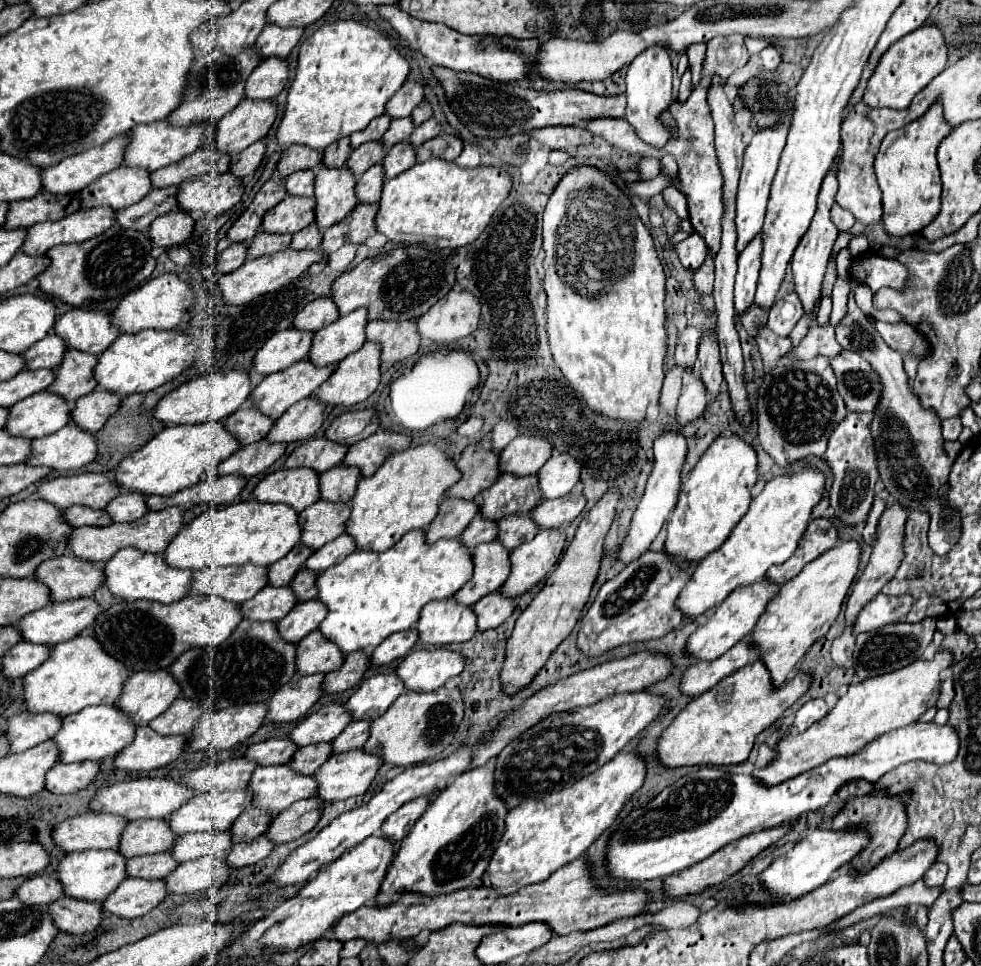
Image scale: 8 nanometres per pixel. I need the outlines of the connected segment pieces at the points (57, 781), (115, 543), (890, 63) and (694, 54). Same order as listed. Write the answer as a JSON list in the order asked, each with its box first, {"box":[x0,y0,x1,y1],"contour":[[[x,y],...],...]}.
[{"box":[47,762,101,794],"contour":[[[77,762],[77,764],[57,764],[47,774],[47,790],[55,794],[69,794],[87,788],[97,772],[101,762]]]},{"box":[69,508,185,562],"contour":[[[165,508],[161,512],[149,512],[135,522],[123,522],[123,524],[115,522],[105,528],[81,526],[81,528],[75,528],[71,534],[69,552],[91,562],[99,562],[99,560],[107,562],[125,546],[137,546],[139,550],[147,550],[147,552],[163,552],[169,546],[169,542],[179,534],[179,530],[185,526],[183,514],[185,514],[183,508]]]},{"box":[863,26,947,110],"contour":[[[921,26],[913,34],[907,34],[905,38],[889,46],[889,50],[879,58],[867,82],[863,102],[869,108],[905,110],[915,98],[915,94],[945,70],[945,64],[947,64],[947,46],[943,42],[941,30],[935,26]]]},{"box":[686,42,706,88],"contour":[[[703,42],[692,44],[686,51],[692,74],[692,88],[695,88],[701,80],[702,63],[706,49],[706,42]]]}]

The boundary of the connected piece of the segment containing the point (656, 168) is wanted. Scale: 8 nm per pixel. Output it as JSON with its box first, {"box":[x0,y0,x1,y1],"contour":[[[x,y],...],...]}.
{"box":[639,158,661,180],"contour":[[[641,158],[639,174],[643,176],[643,180],[655,178],[655,176],[659,176],[659,172],[661,172],[661,160],[659,158]]]}

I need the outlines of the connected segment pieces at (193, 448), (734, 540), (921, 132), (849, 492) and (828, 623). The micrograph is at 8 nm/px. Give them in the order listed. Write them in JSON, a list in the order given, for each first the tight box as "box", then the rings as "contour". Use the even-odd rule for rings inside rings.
[{"box":[113,422,239,496],"contour":[[[203,422],[203,424],[181,424],[167,426],[153,440],[149,440],[137,454],[131,454],[113,470],[113,478],[123,490],[135,490],[145,496],[171,496],[183,488],[189,488],[205,478],[207,470],[215,470],[225,458],[239,448],[237,438],[225,428],[225,422]]]},{"box":[675,466,825,620],"contour":[[[805,466],[801,472],[769,480],[763,492],[751,500],[747,514],[733,528],[725,544],[705,556],[691,572],[689,582],[675,602],[677,610],[683,614],[683,620],[697,620],[697,616],[719,606],[735,588],[759,582],[771,566],[783,564],[795,552],[797,542],[805,532],[809,514],[823,496],[823,484],[825,476],[813,466]]]},{"box":[875,104,951,238],"contour":[[[933,104],[929,112],[895,132],[889,132],[875,158],[875,174],[883,192],[883,228],[893,238],[919,234],[941,210],[941,178],[937,166],[937,146],[951,132],[943,120],[941,104]]]},{"box":[823,412,879,526],"contour":[[[849,412],[835,426],[823,460],[829,464],[831,474],[833,474],[833,484],[829,488],[829,506],[833,510],[833,516],[841,520],[845,526],[863,524],[873,506],[875,484],[879,480],[879,472],[877,472],[877,452],[873,446],[869,424],[861,422],[857,412]]]},{"box":[751,542,859,688],"contour":[[[841,542],[839,546],[833,546],[831,550],[821,554],[821,558],[809,562],[809,566],[805,566],[805,570],[801,570],[797,578],[785,582],[785,586],[779,588],[777,596],[769,600],[765,612],[751,632],[751,644],[759,650],[759,658],[769,670],[775,688],[781,688],[787,682],[789,674],[795,670],[803,654],[833,626],[843,598],[847,596],[847,590],[857,572],[857,566],[859,542]]]}]

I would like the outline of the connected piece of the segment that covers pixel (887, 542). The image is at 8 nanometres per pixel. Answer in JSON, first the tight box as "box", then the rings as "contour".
{"box":[845,502,909,624],"contour":[[[893,502],[879,518],[879,524],[877,524],[877,542],[873,546],[873,552],[871,552],[871,558],[869,558],[869,564],[867,568],[863,570],[861,578],[857,580],[849,600],[847,600],[847,610],[845,610],[845,618],[849,624],[853,624],[853,620],[857,618],[857,614],[861,612],[861,606],[865,606],[865,602],[869,602],[869,598],[873,598],[897,572],[897,568],[901,566],[901,560],[903,560],[903,536],[905,536],[905,522],[907,522],[907,514],[909,510],[903,508],[899,502]]]}

